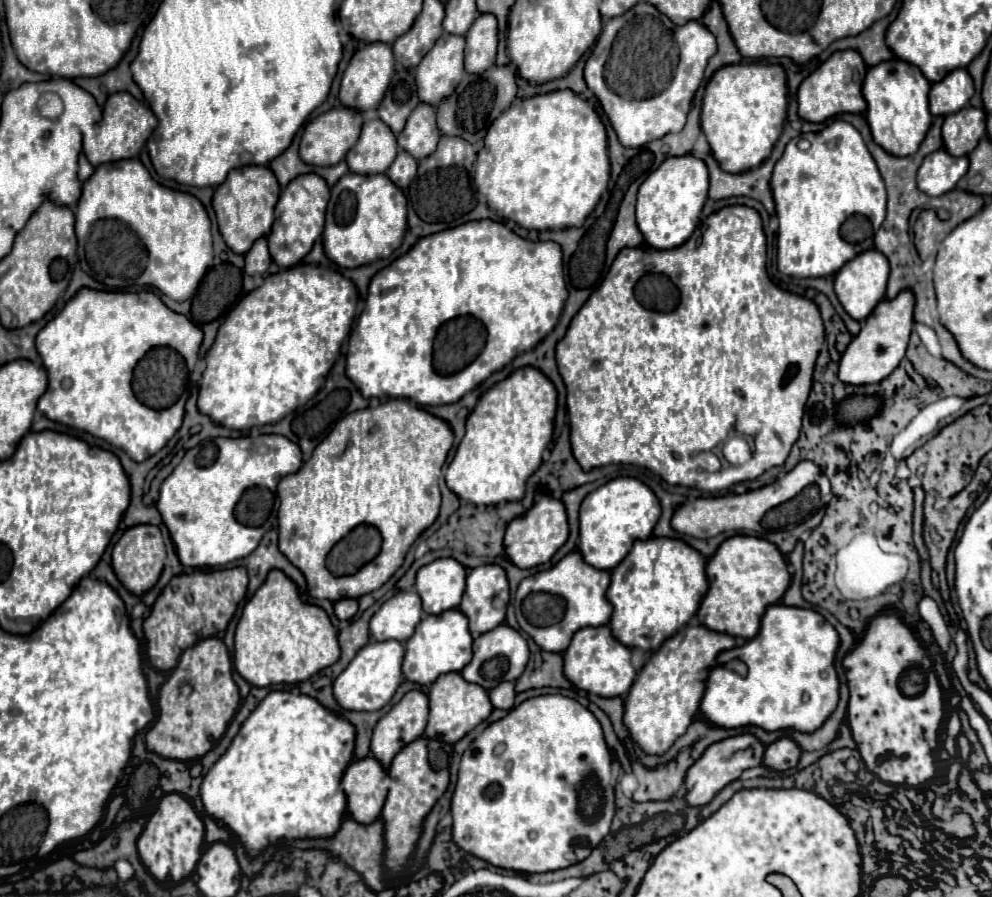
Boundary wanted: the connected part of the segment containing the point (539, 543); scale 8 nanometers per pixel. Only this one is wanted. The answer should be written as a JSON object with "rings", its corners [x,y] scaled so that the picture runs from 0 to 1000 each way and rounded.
{"rings":[[[541,548],[537,566],[531,573],[519,577],[511,586],[509,618],[523,633],[539,633],[543,629],[553,627],[557,618],[570,606],[572,598],[574,598],[574,586],[572,586],[572,573],[568,560],[559,557],[557,553],[549,553],[549,548]]]}

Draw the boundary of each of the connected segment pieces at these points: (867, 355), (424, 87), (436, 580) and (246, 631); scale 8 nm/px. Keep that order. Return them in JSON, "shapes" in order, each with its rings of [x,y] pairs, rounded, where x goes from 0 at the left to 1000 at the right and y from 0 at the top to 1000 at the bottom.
{"shapes":[[[[908,326],[902,334],[890,334],[870,359],[868,370],[858,379],[846,404],[846,424],[852,428],[872,430],[894,421],[910,401],[920,366],[920,330]]],[[[447,38],[445,45],[441,45],[441,49],[428,60],[418,82],[420,107],[424,114],[443,118],[449,109],[453,109],[459,103],[469,80],[467,56],[467,40]]],[[[443,622],[420,638],[418,658],[424,664],[426,682],[445,685],[463,678],[469,658],[471,635],[457,622]]],[[[271,638],[267,651],[247,673],[237,702],[239,749],[253,765],[299,763],[338,740],[342,734],[340,705],[326,678],[305,673],[299,653],[285,638]]]]}

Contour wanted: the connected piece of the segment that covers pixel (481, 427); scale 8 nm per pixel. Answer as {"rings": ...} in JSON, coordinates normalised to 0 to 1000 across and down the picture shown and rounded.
{"rings":[[[523,410],[499,428],[483,444],[471,466],[471,482],[449,528],[453,546],[481,564],[523,560],[529,553],[533,531],[545,520],[547,502],[555,493],[559,457],[561,435],[541,410]]]}

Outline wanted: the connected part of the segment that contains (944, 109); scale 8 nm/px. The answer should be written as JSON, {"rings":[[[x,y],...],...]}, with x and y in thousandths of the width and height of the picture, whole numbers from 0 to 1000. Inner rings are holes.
{"rings":[[[967,76],[957,80],[953,89],[939,96],[936,116],[941,129],[955,129],[977,116],[981,107],[981,89],[975,78]]]}

